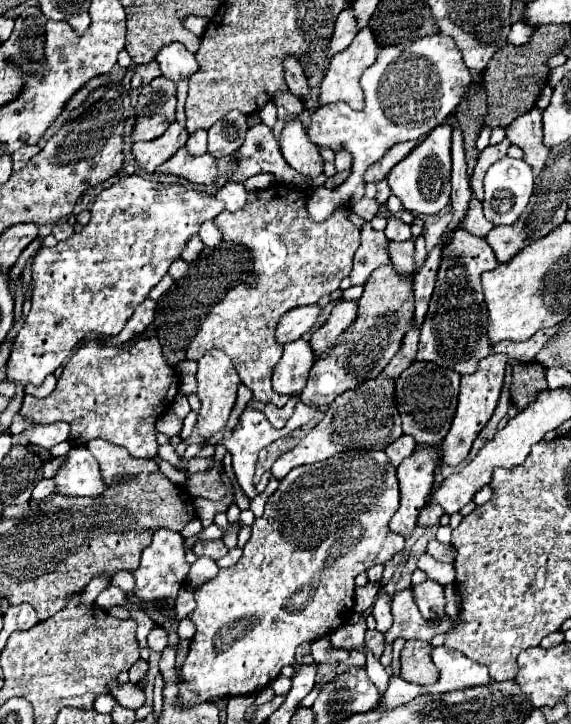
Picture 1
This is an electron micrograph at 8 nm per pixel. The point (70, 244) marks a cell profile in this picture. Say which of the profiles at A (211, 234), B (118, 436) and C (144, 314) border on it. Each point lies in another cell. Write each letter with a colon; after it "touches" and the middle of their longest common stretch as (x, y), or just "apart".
A: touches (203, 222)
B: touches (69, 357)
C: touches (126, 320)

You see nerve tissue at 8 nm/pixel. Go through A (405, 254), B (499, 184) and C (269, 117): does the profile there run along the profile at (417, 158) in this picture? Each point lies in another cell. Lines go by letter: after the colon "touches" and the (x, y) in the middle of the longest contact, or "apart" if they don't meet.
A: apart
B: apart
C: apart

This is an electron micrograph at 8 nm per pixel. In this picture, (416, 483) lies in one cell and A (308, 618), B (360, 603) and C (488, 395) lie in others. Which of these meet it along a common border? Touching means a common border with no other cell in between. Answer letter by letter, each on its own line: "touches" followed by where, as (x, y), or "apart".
A: touches (398, 507)
B: apart
C: touches (441, 453)

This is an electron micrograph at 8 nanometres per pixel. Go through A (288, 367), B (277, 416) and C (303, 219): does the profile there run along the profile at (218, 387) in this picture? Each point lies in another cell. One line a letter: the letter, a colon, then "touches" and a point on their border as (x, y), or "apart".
A: apart
B: apart
C: touches (227, 356)

